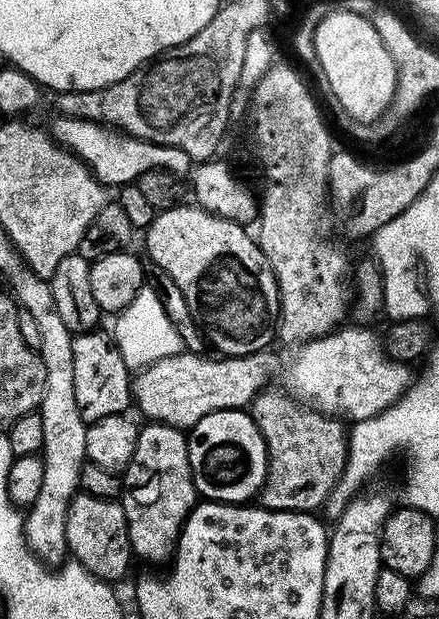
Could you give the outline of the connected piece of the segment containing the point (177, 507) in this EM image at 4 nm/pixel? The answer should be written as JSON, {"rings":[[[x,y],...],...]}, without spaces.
{"rings":[[[156,421],[142,426],[132,440],[133,455],[128,456],[119,502],[129,522],[129,540],[134,556],[149,563],[161,563],[177,550],[181,526],[199,502],[193,470],[189,464],[189,440],[179,427]]]}

